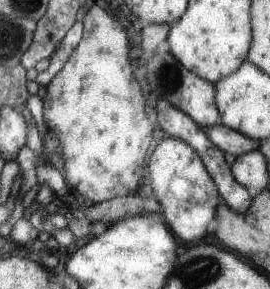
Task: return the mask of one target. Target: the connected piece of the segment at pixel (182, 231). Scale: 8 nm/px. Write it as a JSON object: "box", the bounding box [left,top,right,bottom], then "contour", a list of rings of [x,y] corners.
{"box":[149,138,219,244],"contour":[[[162,138],[149,158],[149,180],[153,197],[163,206],[163,213],[173,234],[187,244],[205,236],[207,224],[215,218],[218,209],[219,192],[215,179],[208,173],[197,151],[181,138]]]}

